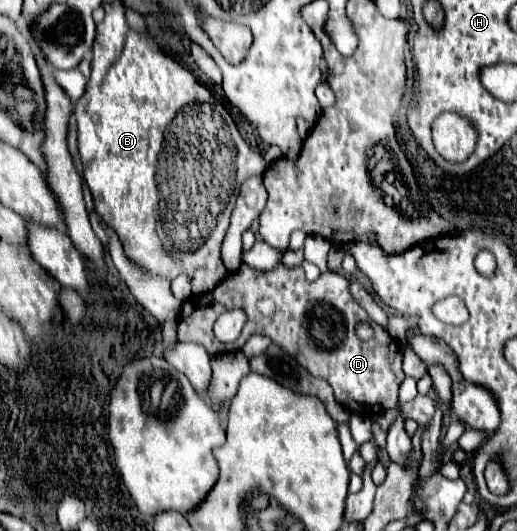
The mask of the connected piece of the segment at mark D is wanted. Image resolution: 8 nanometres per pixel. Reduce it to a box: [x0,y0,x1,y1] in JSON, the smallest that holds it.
[179,263,405,409]

